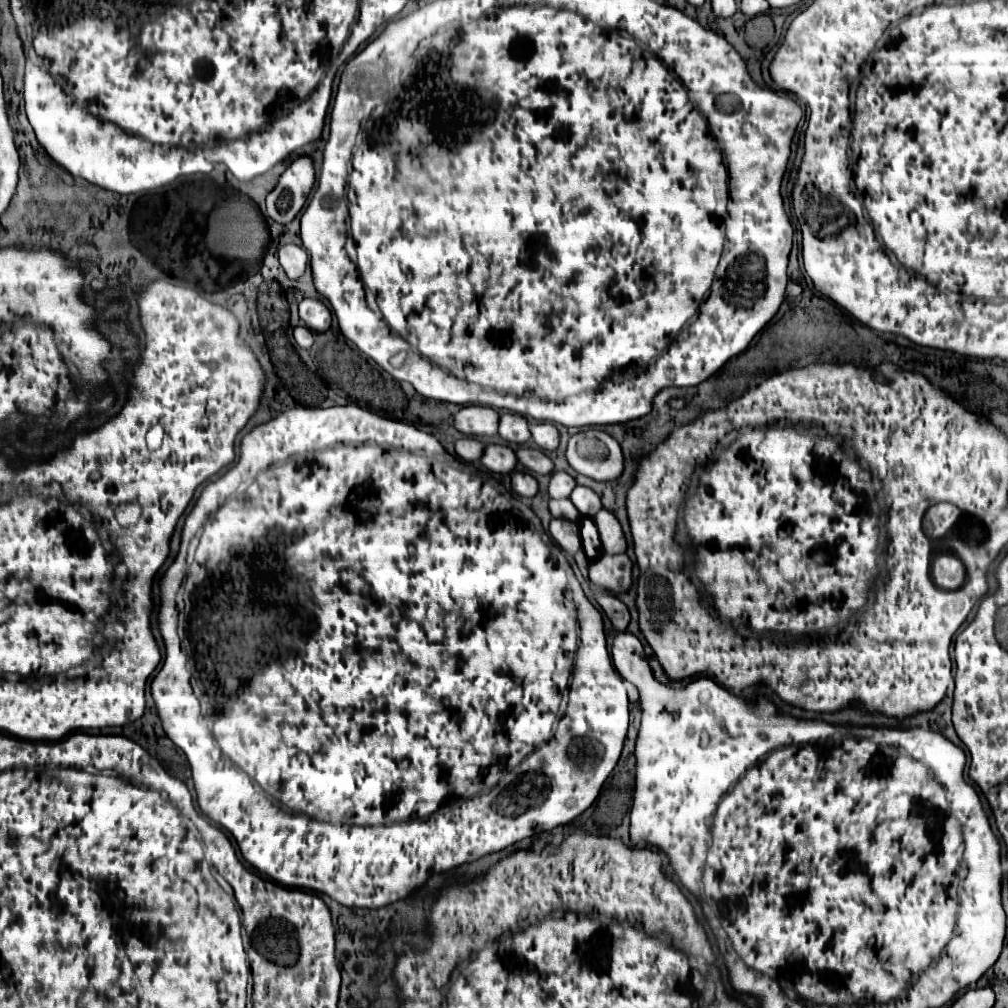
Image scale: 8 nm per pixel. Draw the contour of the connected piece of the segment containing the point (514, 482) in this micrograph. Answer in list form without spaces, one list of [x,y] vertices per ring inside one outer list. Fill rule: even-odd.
[[[515,471],[511,475],[511,487],[515,493],[523,495],[523,497],[533,497],[537,493],[537,481],[531,473],[525,471]]]

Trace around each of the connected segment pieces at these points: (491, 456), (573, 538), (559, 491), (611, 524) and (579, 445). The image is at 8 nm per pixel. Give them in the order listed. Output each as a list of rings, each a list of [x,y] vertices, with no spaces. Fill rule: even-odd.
[[[487,445],[481,457],[481,463],[493,473],[511,473],[517,465],[517,457],[513,449],[503,445]]]
[[[553,517],[549,523],[549,533],[557,541],[557,545],[571,555],[581,549],[581,537],[579,537],[579,525],[567,519],[557,519]]]
[[[555,471],[551,475],[551,481],[549,481],[549,495],[553,499],[563,499],[563,497],[569,497],[571,491],[575,489],[575,479],[565,473],[565,471]]]
[[[601,509],[595,517],[593,517],[597,529],[599,529],[599,535],[601,535],[601,545],[603,545],[603,551],[605,553],[623,553],[627,549],[627,541],[625,541],[625,535],[621,531],[621,525],[619,521],[615,519],[615,515],[607,509]]]
[[[589,429],[569,437],[567,443],[569,465],[595,481],[613,481],[623,471],[623,453],[619,443],[605,431]],[[603,451],[607,453],[603,457]]]

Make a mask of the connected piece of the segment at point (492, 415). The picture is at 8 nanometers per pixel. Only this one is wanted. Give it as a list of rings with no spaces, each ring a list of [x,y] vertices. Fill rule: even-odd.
[[[469,405],[455,413],[453,425],[463,435],[495,435],[499,425],[499,413],[491,407]]]

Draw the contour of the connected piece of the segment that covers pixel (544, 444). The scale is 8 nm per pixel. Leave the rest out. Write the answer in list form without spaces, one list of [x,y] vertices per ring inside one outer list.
[[[531,423],[531,437],[535,441],[537,447],[545,449],[545,451],[553,451],[559,445],[559,433],[551,423]]]

